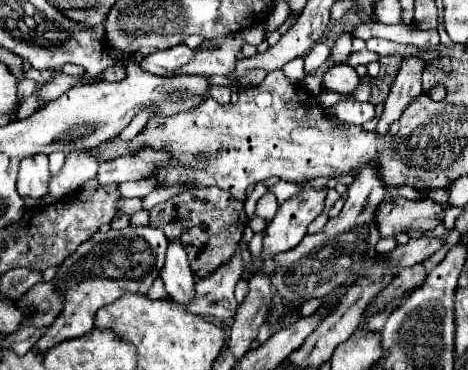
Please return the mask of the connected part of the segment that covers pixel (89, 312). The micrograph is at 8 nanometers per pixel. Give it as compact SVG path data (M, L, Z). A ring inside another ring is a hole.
M127 227L95 233L85 245L79 245L73 255L59 267L53 283L65 295L65 309L61 317L47 329L47 333L33 345L37 353L45 353L57 343L85 335L95 327L99 309L111 305L125 293L147 293L159 277L167 249L167 237L155 227Z

